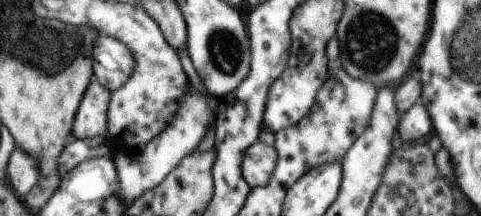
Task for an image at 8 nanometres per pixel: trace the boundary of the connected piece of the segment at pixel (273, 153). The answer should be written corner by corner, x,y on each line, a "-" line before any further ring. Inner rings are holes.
258,141
246,151
242,175
251,188
263,186
268,183
276,166
277,149
275,146

